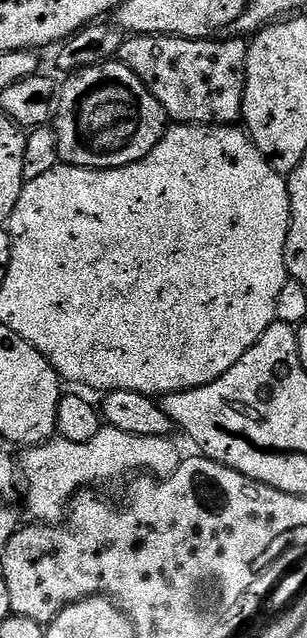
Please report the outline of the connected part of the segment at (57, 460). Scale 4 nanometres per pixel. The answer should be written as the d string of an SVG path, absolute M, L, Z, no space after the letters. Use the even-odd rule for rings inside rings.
M106 425L83 444L55 438L26 449L25 459L20 459L19 466L22 471L25 469L25 478L29 481L29 510L37 517L34 519L45 524L57 524L62 521L63 511L68 509L74 495L81 489L96 485L96 480L115 480L129 472L150 472L157 476L173 473L177 464L171 461L175 456L172 442L170 437L136 436Z

